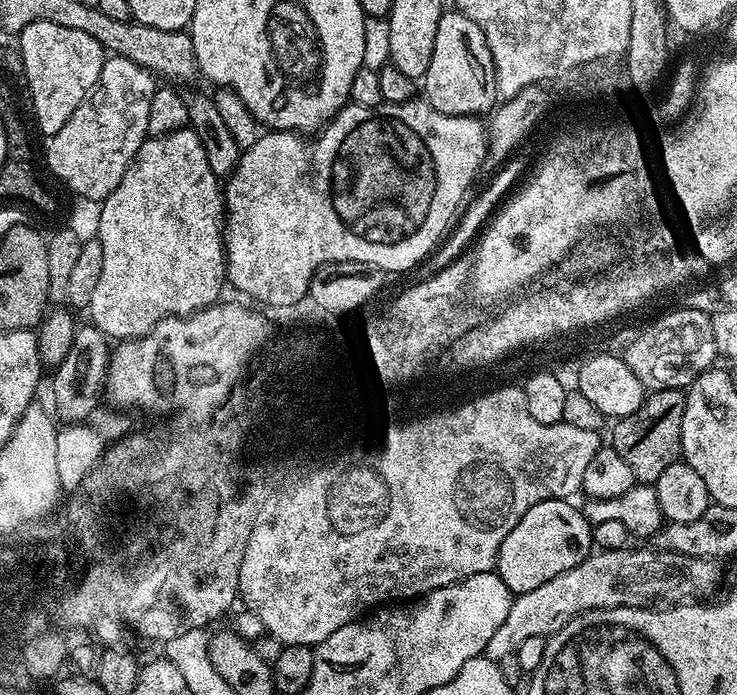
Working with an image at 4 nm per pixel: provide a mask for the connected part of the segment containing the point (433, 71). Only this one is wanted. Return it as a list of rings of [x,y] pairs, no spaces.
[[[459,10],[445,11],[438,22],[438,34],[434,34],[434,54],[422,78],[422,92],[434,110],[447,116],[480,118],[491,113],[498,104],[496,67],[490,46],[486,44],[486,34],[482,34],[478,22],[470,22],[470,18]]]

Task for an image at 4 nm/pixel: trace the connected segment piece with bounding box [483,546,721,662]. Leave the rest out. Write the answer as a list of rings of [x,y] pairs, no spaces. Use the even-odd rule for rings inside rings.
[[[652,546],[593,551],[574,570],[566,570],[566,574],[558,574],[558,578],[550,578],[550,582],[542,582],[534,590],[519,593],[512,601],[510,614],[506,614],[506,622],[494,630],[494,638],[484,647],[483,655],[497,662],[515,656],[526,638],[550,637],[575,616],[595,608],[643,608],[657,602],[696,602],[711,597],[708,595],[712,587],[720,580],[720,566],[715,560],[662,552]]]

